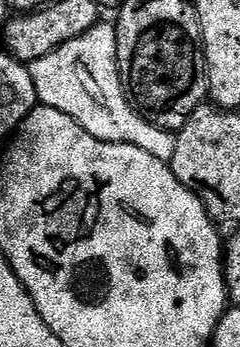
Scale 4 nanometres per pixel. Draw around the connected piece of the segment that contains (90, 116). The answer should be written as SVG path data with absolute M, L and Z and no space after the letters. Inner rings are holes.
M99 22L88 34L60 46L52 54L48 54L39 60L29 61L32 82L36 86L38 104L43 108L60 110L60 114L68 114L88 134L92 134L97 140L103 140L109 144L131 144L140 146L140 150L148 150L152 158L160 158L169 161L172 154L176 154L177 135L158 128L148 123L134 107L122 82L122 73L118 70L118 30L113 23Z

